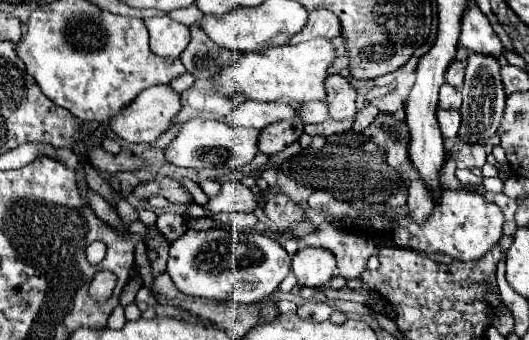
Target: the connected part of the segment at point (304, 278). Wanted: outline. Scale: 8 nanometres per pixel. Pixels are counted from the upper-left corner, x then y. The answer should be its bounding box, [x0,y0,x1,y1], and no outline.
[291,247,335,287]

